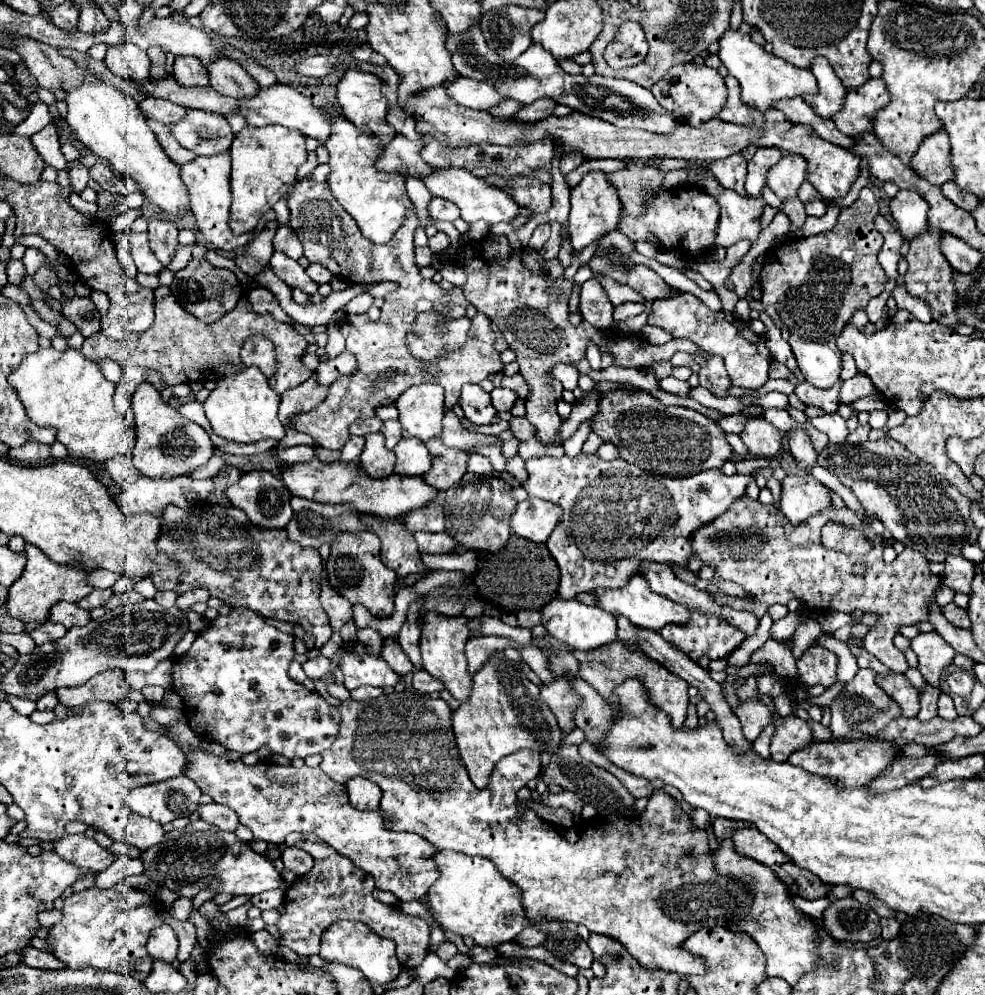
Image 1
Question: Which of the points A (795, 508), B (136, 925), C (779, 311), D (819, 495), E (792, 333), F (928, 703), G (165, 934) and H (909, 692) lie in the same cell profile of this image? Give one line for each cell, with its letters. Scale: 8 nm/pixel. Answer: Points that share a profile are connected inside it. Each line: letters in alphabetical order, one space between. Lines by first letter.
A D
B
C E
F
G
H

